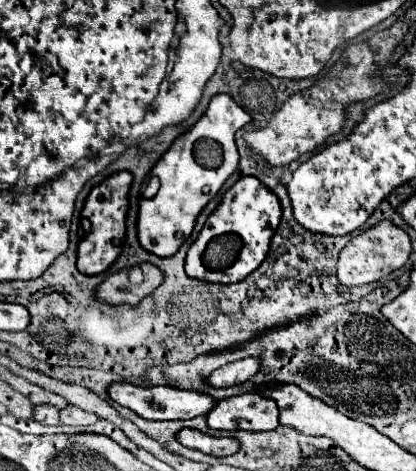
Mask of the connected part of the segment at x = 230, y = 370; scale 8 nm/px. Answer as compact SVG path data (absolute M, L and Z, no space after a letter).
M248 357L248 359L242 359L242 361L234 361L234 363L228 363L220 369L216 369L208 383L214 385L214 387L230 387L230 385L240 385L240 383L246 383L250 377L254 377L254 373L258 373L260 369L260 361L258 357Z

